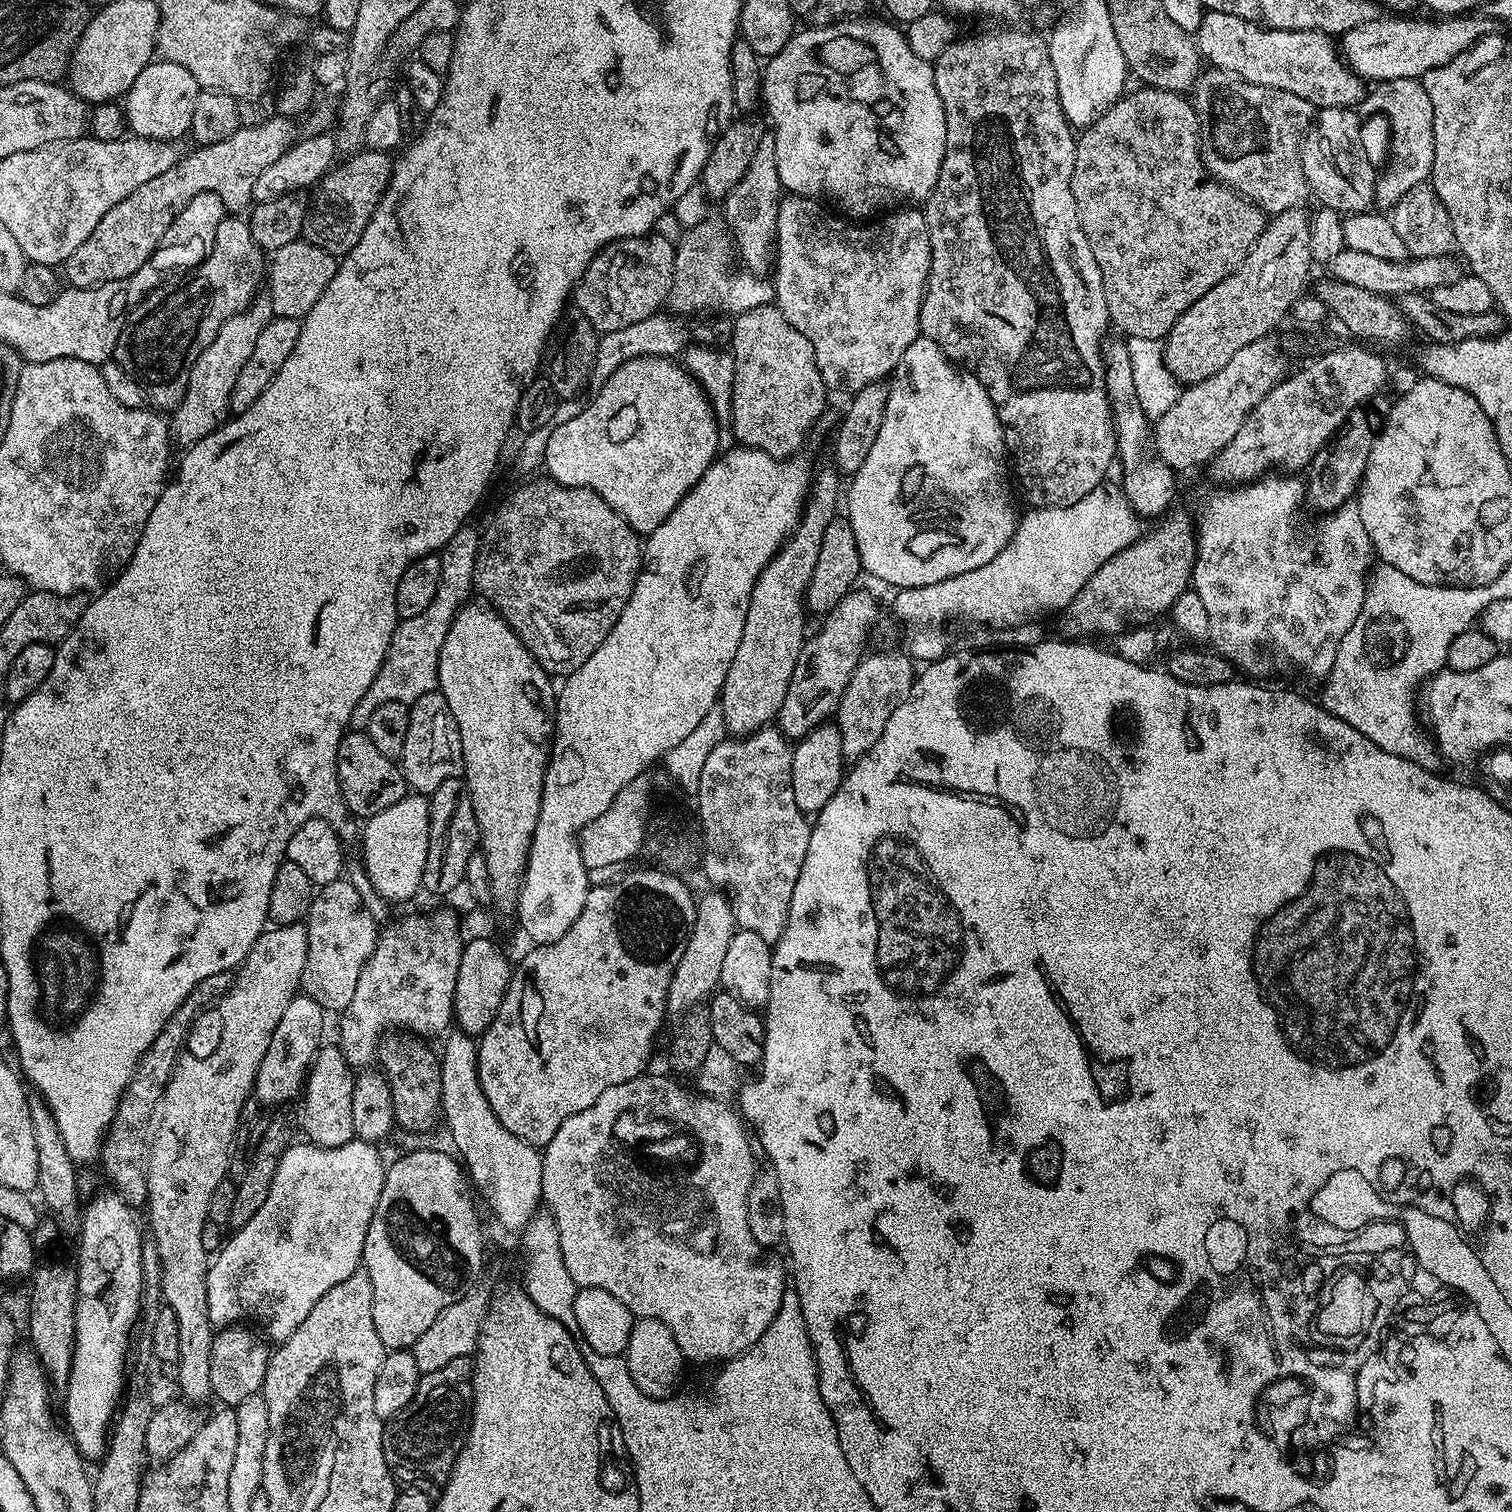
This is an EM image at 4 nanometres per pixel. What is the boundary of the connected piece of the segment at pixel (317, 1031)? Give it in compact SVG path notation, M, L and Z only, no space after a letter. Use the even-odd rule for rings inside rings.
M298 994L290 1006L286 1006L282 1019L274 1029L274 1038L270 1038L270 1046L266 1046L266 1058L262 1058L262 1066L258 1066L254 1096L261 1105L288 1104L295 1096L297 1099L301 1095L312 1060L322 1046L320 1035L324 1032L324 1019L324 1008L309 996Z

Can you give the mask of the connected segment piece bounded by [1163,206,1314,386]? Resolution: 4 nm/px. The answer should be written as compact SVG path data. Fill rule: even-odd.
M1297 206L1277 212L1265 223L1262 234L1258 242L1246 254L1242 266L1234 270L1214 290L1206 290L1190 310L1186 310L1174 322L1174 326L1168 331L1164 343L1164 362L1170 374L1178 380L1181 385L1189 386L1200 383L1210 378L1212 374L1217 374L1222 370L1234 354L1244 346L1249 346L1255 340L1267 337L1280 324L1283 316L1287 317L1291 313L1297 299L1305 295L1308 284L1308 271L1314 268L1314 261L1310 254L1310 216L1303 207Z

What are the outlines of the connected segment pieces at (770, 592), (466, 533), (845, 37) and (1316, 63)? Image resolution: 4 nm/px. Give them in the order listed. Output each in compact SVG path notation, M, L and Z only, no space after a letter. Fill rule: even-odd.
M827 467L813 475L796 529L754 582L750 606L746 610L746 626L742 626L742 642L738 642L734 662L730 662L718 701L733 737L749 736L760 728L769 727L782 706L782 698L786 698L786 686L790 686L794 662L798 662L798 654L806 639L804 616L808 583L814 574L814 566L818 566L826 526L830 526L837 515L836 491L840 488L842 476L835 467Z
M467 524L458 528L448 543L444 544L439 552L441 573L439 575L437 593L433 601L426 606L422 614L413 618L399 619L395 630L391 635L390 646L387 648L387 656L370 689L366 690L361 702L355 708L372 706L376 710L387 702L402 702L411 706L414 701L423 694L435 691L437 682L437 666L440 661L442 644L446 640L457 610L469 601L472 594L474 563L477 561L478 546L480 545L480 532L473 525ZM388 680L390 688L382 688L380 682ZM392 684L402 696L388 696L388 698L376 698L378 694L392 694Z
M849 18L821 28L801 27L793 32L790 42L786 42L786 46L782 46L782 50L778 50L778 54L774 54L762 68L764 74L762 104L763 107L768 107L768 116L772 119L770 130L774 134L774 150L781 189L793 196L811 196L829 205L832 203L833 209L841 208L836 210L848 218L872 218L897 206L923 205L938 182L946 150L946 114L942 110L942 98L938 98L933 65L920 58L911 49L905 33L895 23L887 19L884 19L885 21L868 19Z
M1205 11L1194 39L1211 67L1232 72L1251 84L1298 94L1316 110L1352 108L1366 95L1365 81L1344 63L1337 41L1326 32L1266 28L1232 14Z

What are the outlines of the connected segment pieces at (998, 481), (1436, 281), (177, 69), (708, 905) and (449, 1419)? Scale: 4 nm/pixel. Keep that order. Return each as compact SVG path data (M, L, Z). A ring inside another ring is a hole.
M923 336L915 339L906 348L906 353L899 359L888 385L886 414L883 415L882 425L878 430L878 439L870 449L866 462L862 462L862 466L858 466L858 470L851 473L852 485L848 488L846 519L854 530L854 542L858 542L860 567L867 575L869 572L872 576L893 576L897 589L930 586L934 578L954 578L957 574L966 574L966 570L978 570L978 566L990 562L990 558L994 558L1007 546L1018 523L1018 511L1016 512L1015 506L1012 505L1012 496L1008 493L1010 468L1006 463L1004 427L997 418L993 400L972 372L958 369L936 342ZM979 492L980 504L984 507L984 548L960 548L960 544L972 544L976 540L976 495Z
M1343 248L1338 254L1334 254L1334 258L1330 261L1331 268L1331 279L1350 282L1350 286L1362 286L1362 290L1370 290L1374 294L1382 294L1389 298L1399 298L1407 292L1430 294L1436 287L1448 286L1462 275L1461 261L1455 255L1434 258L1417 256L1407 260L1391 260L1377 258L1371 254L1361 254L1358 250L1349 248Z
M161 59L148 64L146 70L134 78L134 86L122 104L131 135L173 142L179 141L179 136L187 137L194 118L194 102L201 90L200 84L194 82L194 74L190 74L186 66Z
M708 891L712 892L697 899L696 924L688 936L682 958L678 958L674 978L670 978L667 1010L669 1017L685 1017L689 1012L699 1009L717 991L722 974L722 962L726 959L726 946L730 946L730 938L734 938L738 931L731 899L723 891Z
M463 1356L454 1358L454 1362L439 1370L423 1373L418 1390L414 1390L414 1398L410 1398L403 1410L385 1423L386 1462L401 1485L440 1490L448 1483L456 1455L464 1448L464 1440L468 1437L473 1371L473 1361Z

